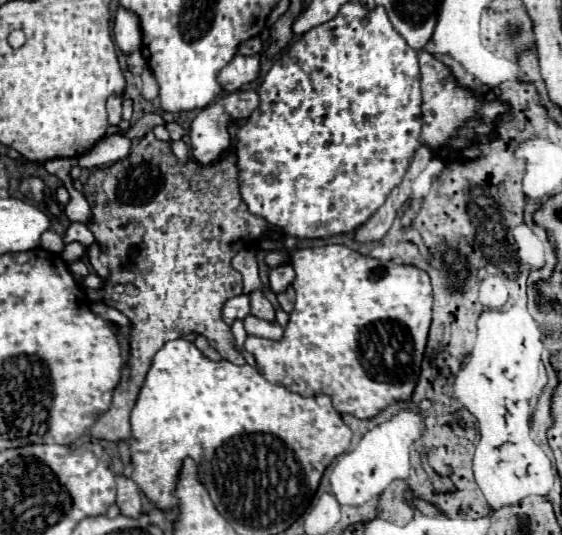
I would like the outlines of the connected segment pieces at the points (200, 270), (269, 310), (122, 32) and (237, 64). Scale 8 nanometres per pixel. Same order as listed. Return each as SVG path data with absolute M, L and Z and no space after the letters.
M149 132L145 138L139 140L131 154L107 168L97 168L91 172L83 196L89 200L93 210L93 220L89 230L95 236L95 242L89 246L89 262L93 272L107 280L103 290L89 290L91 300L101 300L107 306L117 308L131 320L131 356L123 370L121 382L115 388L113 406L105 412L91 428L91 434L99 440L129 440L131 438L131 424L129 414L135 406L143 380L151 368L151 360L155 352L167 342L177 340L189 334L201 334L209 338L209 344L221 354L221 358L243 364L243 354L235 348L231 328L221 318L223 304L239 296L243 292L243 276L231 268L231 258L235 256L241 246L249 246L251 238L257 242L265 234L267 222L261 216L249 212L247 204L239 196L239 168L237 156L227 154L215 160L209 166L199 162L177 162L175 154L171 152L169 142L161 142Z
M261 290L257 292L251 292L251 314L255 318L261 318L261 320L267 320L267 322L275 322L275 308L273 304L263 296Z
M119 6L117 16L115 16L115 26L113 26L113 34L115 34L115 44L119 46L119 50L123 54L133 54L141 48L141 26L139 26L139 16L135 16L135 12L125 10L123 6Z
M237 54L221 72L219 84L227 92L235 92L245 84L255 82L261 76L261 60L259 56L241 56Z

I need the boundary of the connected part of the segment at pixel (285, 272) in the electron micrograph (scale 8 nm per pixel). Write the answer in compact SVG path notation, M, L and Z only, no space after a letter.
M281 264L269 272L269 288L275 294L285 292L293 284L293 280L295 280L295 270L291 268L291 264Z

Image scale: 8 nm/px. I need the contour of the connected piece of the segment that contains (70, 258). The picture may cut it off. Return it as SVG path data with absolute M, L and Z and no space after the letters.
M71 242L71 244L67 244L65 250L61 252L61 256L63 256L63 260L65 260L67 264L73 264L73 262L81 260L83 254L85 254L85 246L79 244L79 242Z

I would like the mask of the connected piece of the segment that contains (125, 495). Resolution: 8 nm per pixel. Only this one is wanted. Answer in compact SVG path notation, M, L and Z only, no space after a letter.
M123 474L117 476L117 506L123 516L129 518L141 516L141 492L137 484Z

